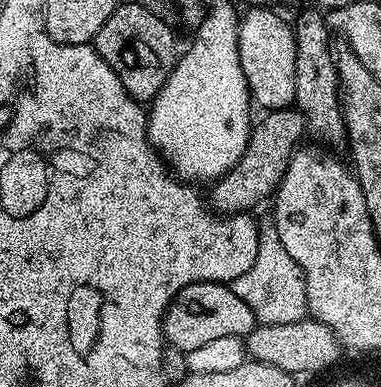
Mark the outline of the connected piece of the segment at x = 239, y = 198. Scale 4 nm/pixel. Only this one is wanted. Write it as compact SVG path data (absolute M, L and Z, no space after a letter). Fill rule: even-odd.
M296 107L280 108L274 112L265 112L262 120L252 125L249 133L249 145L243 154L243 158L239 158L239 162L235 162L235 166L228 174L221 177L212 185L213 193L208 193L207 200L211 205L212 211L218 214L245 214L256 206L260 200L268 201L270 197L276 193L277 187L281 185L283 174L287 170L290 160L293 159L297 144L301 140L301 136L306 135L305 131L305 115L297 111Z

